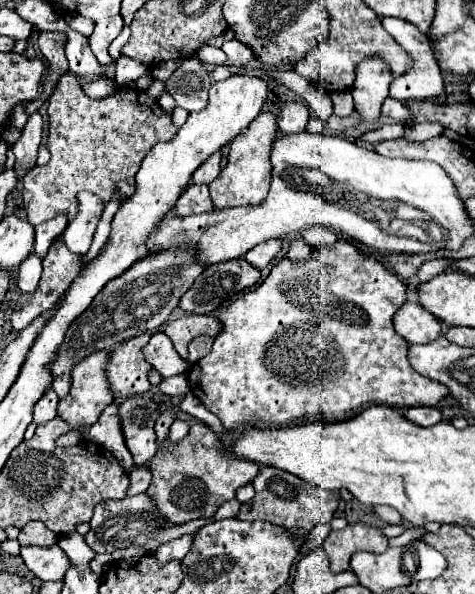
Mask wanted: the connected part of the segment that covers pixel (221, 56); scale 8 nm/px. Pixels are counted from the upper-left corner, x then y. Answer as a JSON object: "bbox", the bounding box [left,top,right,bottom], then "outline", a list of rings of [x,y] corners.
{"bbox":[197,46,227,66],"outline":[[[205,46],[205,48],[201,48],[197,54],[199,54],[199,58],[201,58],[201,62],[203,62],[203,64],[221,66],[221,64],[225,64],[225,62],[227,62],[225,52],[223,52],[221,48],[215,48],[215,46]]]}

